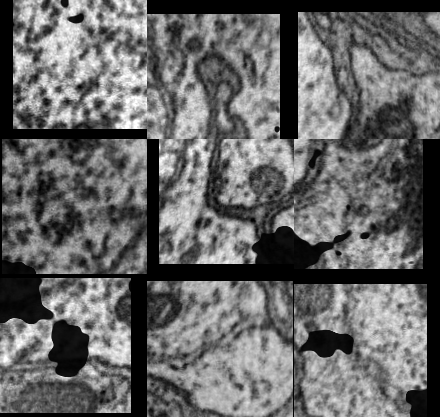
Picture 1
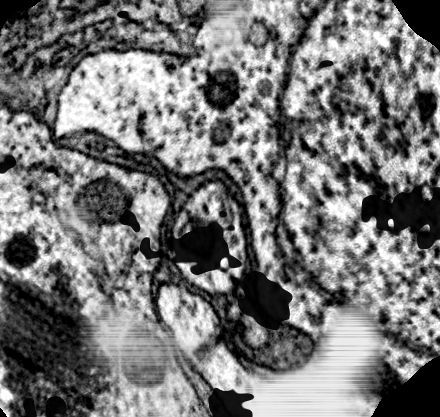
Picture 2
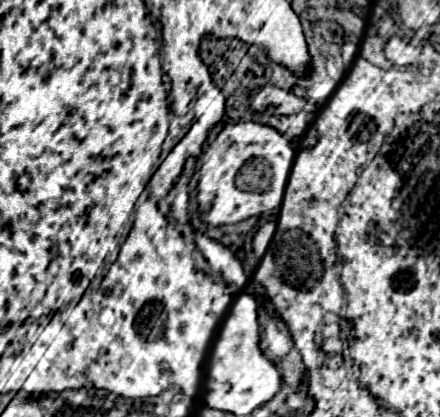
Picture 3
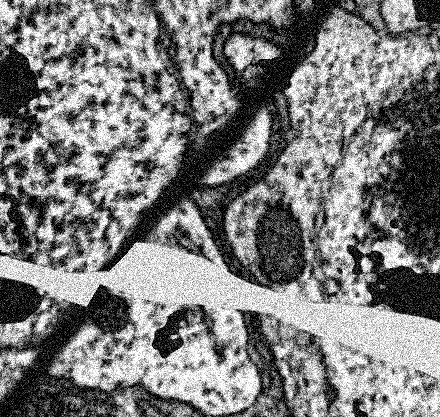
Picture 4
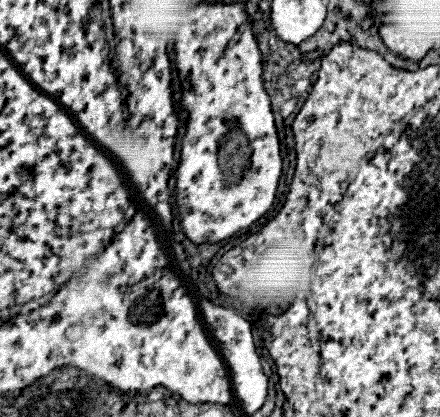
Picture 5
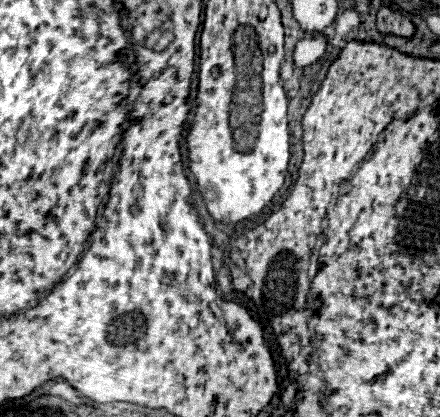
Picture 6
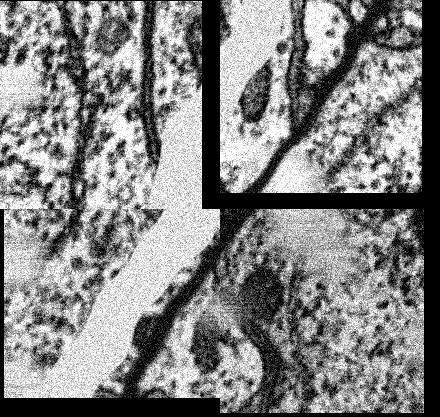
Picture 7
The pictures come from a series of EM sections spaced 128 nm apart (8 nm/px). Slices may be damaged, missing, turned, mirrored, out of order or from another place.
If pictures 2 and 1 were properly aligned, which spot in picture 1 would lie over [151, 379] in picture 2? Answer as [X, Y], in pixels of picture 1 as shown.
[390, 119]

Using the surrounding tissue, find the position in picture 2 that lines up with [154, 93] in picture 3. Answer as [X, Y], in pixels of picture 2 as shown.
[345, 273]

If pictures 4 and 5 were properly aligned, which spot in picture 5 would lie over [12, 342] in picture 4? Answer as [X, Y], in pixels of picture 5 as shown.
[10, 304]

